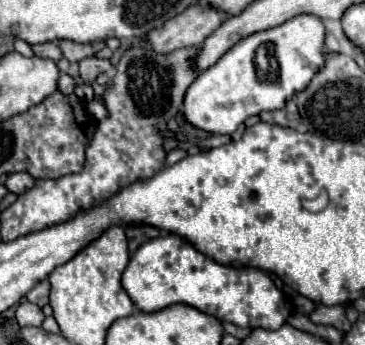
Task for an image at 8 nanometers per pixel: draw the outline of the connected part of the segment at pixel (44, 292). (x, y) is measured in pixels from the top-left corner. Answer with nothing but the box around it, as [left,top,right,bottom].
[26,281,50,307]

